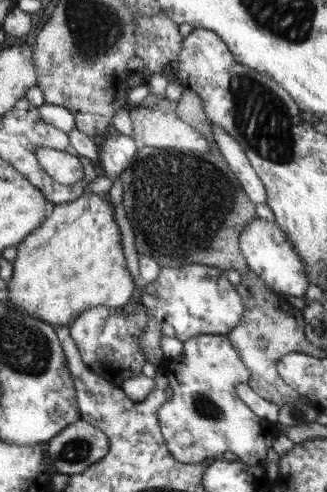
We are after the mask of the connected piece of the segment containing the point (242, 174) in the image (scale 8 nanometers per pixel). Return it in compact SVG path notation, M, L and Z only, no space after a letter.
M212 124L212 135L214 144L221 151L225 162L235 173L235 176L242 184L243 190L255 204L266 203L267 193L265 185L259 178L257 171L252 167L241 145L220 126Z

